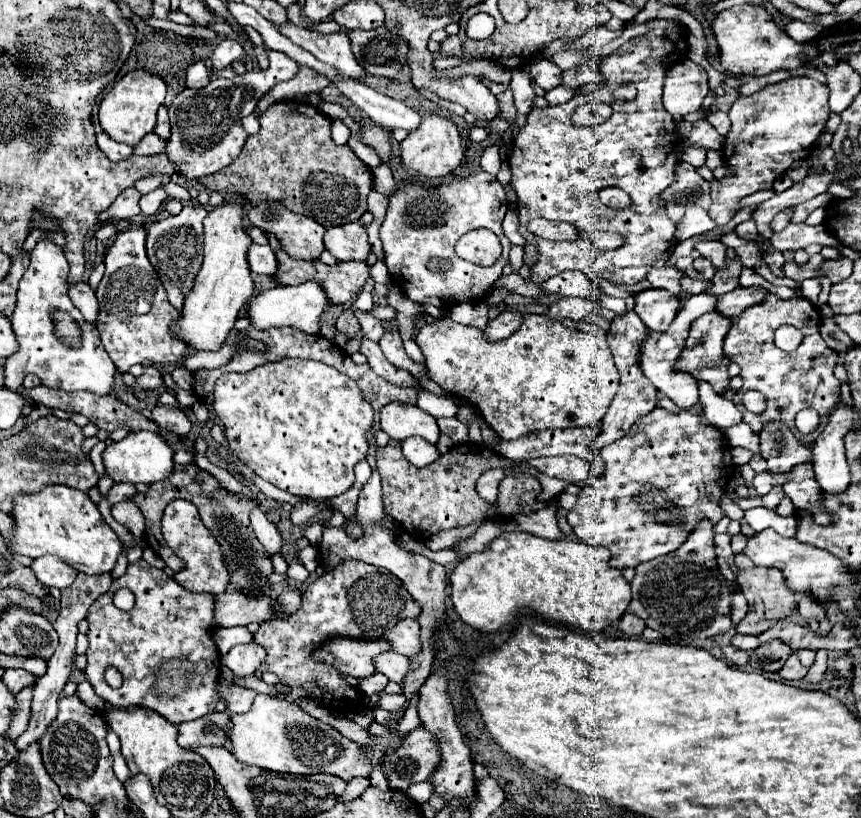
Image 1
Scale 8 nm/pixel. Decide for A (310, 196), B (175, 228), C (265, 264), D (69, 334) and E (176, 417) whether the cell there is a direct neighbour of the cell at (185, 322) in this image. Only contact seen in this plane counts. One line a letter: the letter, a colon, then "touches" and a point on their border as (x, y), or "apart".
A: touches (240, 194)
B: touches (201, 262)
C: touches (246, 258)
D: apart
E: apart

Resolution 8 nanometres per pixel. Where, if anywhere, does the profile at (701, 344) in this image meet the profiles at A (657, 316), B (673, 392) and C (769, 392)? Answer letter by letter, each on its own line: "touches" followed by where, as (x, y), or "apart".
A: apart
B: touches (683, 346)
C: touches (730, 326)

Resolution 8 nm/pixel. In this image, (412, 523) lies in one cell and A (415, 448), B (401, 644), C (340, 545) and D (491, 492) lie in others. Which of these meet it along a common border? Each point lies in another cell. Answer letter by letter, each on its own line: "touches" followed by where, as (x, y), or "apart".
A: touches (412, 463)
B: apart
C: touches (380, 482)
D: touches (499, 489)

